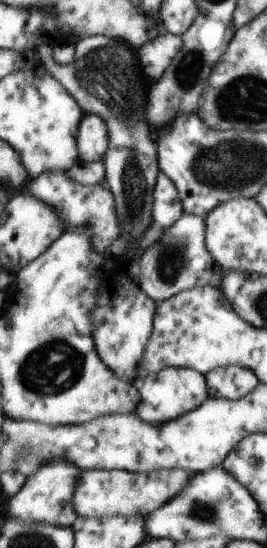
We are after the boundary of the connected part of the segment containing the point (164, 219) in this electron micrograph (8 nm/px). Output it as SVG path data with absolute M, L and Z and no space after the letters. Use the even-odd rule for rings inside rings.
M161 171L153 190L152 222L163 229L172 228L184 214L173 182Z

